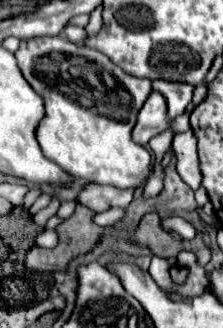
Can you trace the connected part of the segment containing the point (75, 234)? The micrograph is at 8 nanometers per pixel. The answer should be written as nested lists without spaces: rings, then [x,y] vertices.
[[[77,204],[71,218],[67,218],[59,228],[59,246],[53,250],[45,248],[31,248],[25,258],[25,266],[33,268],[35,272],[49,272],[49,270],[67,270],[67,264],[87,254],[107,232],[107,228],[101,228],[93,222],[95,212],[89,210],[83,204]]]

